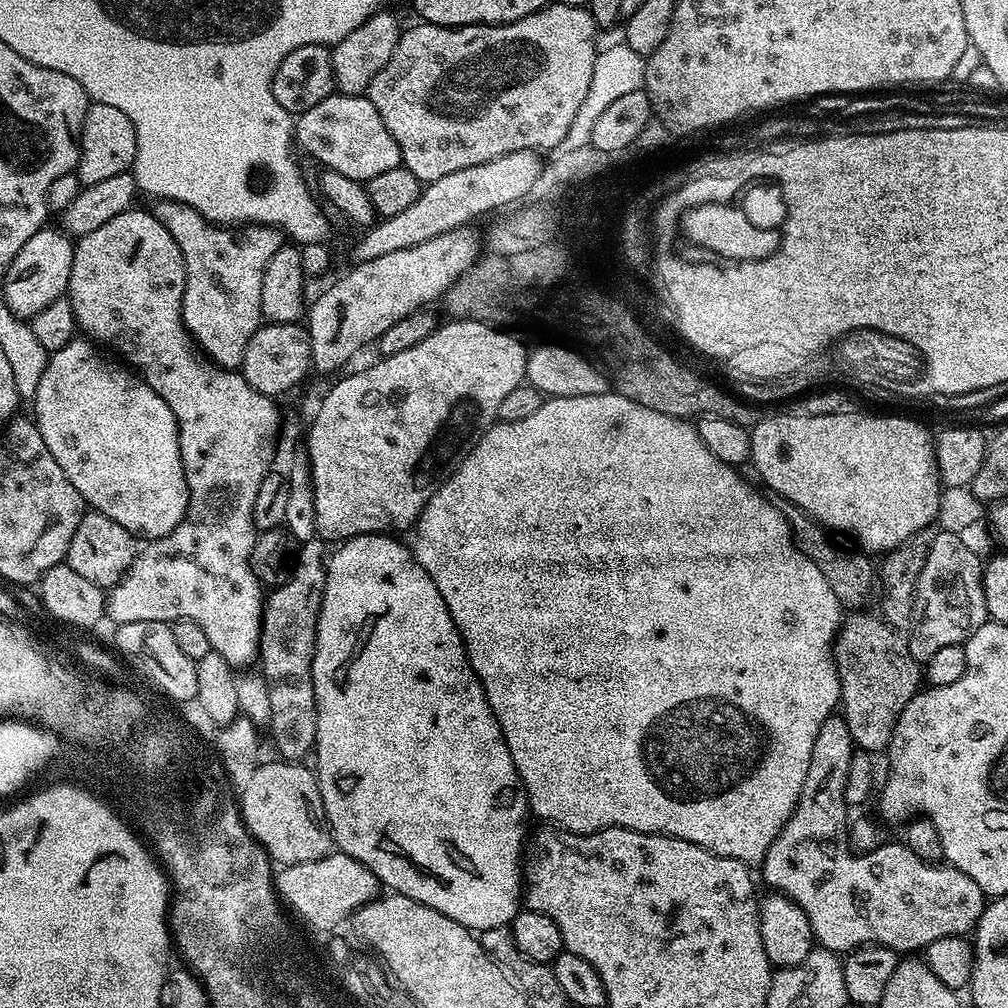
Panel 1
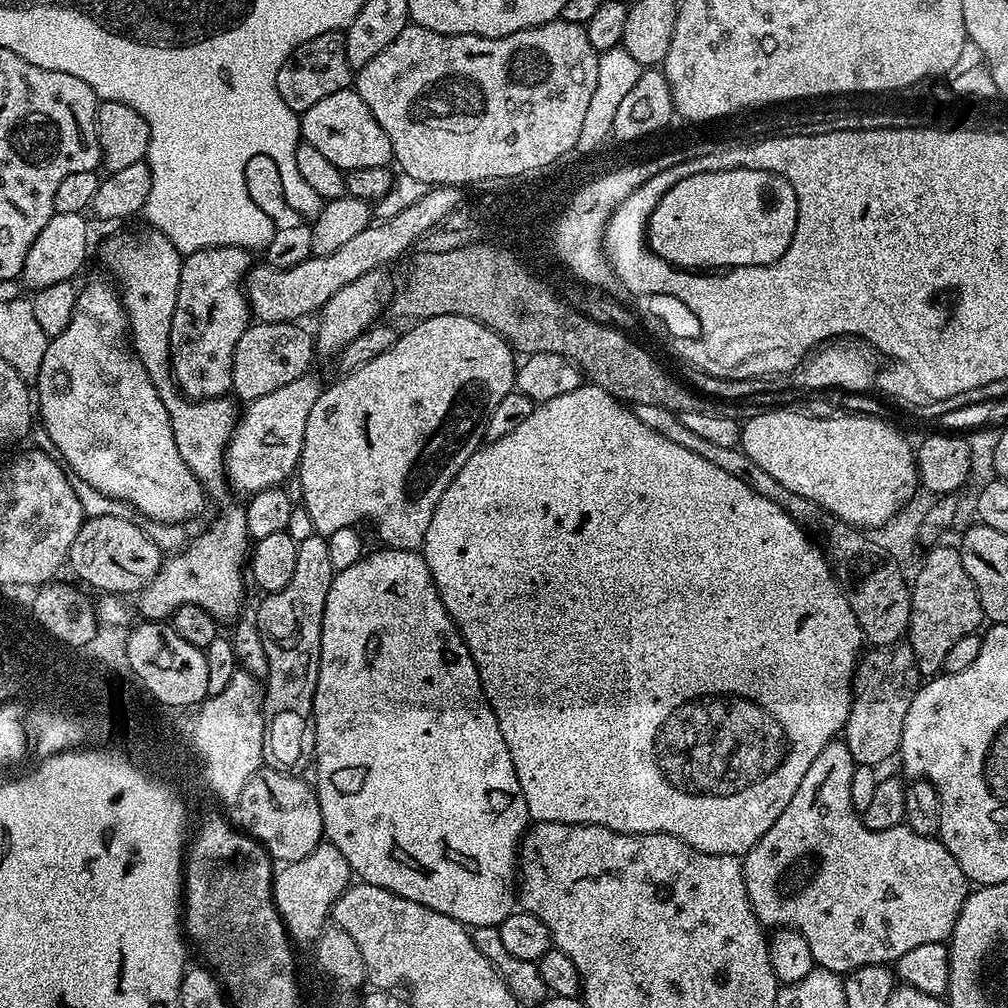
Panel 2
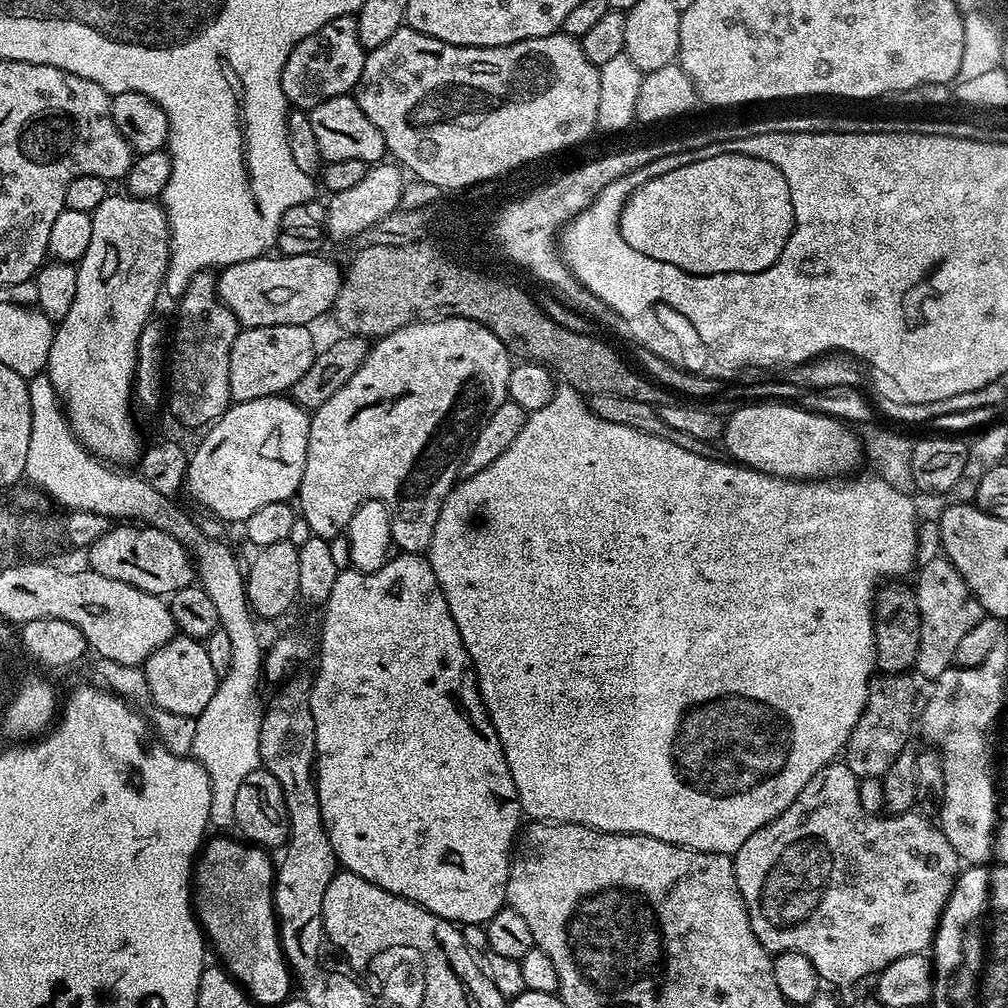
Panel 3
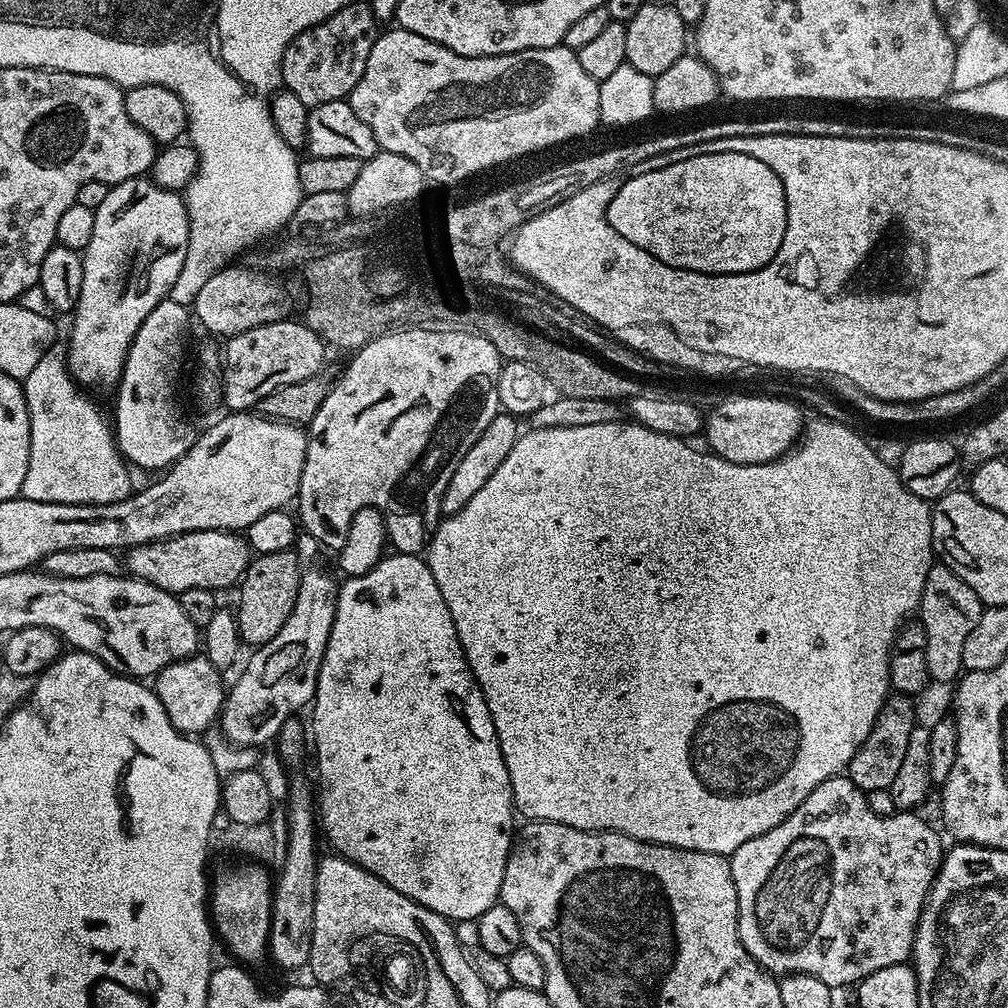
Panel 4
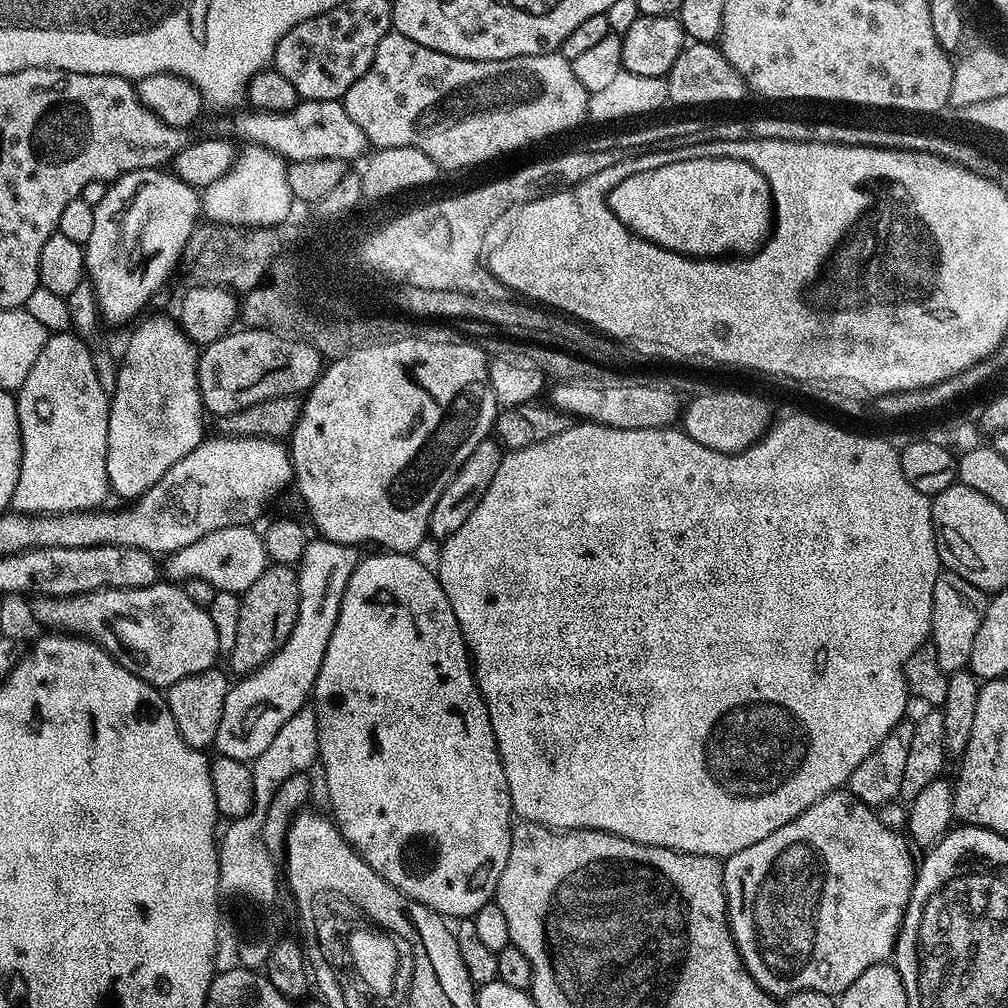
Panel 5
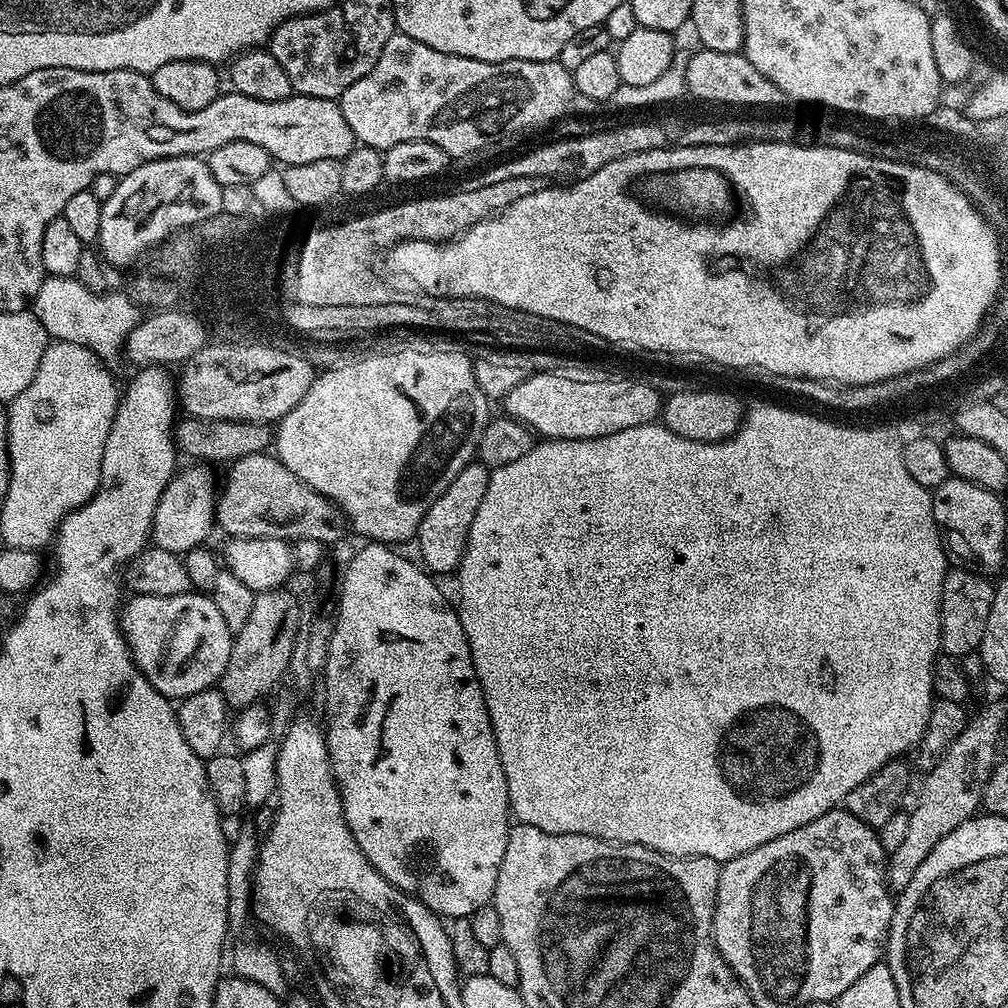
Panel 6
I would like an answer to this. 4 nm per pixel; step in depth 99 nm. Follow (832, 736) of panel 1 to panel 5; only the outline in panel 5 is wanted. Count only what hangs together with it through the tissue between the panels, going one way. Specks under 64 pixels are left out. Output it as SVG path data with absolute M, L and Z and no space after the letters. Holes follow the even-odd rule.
M837 790L814 802L814 806L798 814L798 818L786 822L786 826L774 830L774 834L762 838L762 842L754 842L754 846L746 846L746 850L738 850L733 856L727 857L723 865L724 893L728 899L728 925L732 928L732 937L742 962L754 982L758 982L758 986L762 986L766 994L777 998L793 996L802 990L839 994L848 989L850 982L854 982L858 974L870 970L870 966L891 961L896 951L896 939L900 933L902 918L906 914L906 906L910 902L910 894L916 881L918 864L915 859L912 861L911 851L913 852L913 849L909 841L901 833L886 830L879 815L867 804L863 804L847 790Z

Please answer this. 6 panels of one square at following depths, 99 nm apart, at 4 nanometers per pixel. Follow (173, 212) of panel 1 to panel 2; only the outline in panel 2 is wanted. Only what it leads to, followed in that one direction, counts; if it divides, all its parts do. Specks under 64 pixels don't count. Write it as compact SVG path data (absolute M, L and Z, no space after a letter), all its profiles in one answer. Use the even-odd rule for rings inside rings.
M226 246L225 248L203 248L189 252L180 266L178 302L170 326L168 349L172 359L172 379L189 400L219 400L232 392L232 363L234 346L250 323L248 298L244 295L244 281L248 269L253 267L249 249Z

